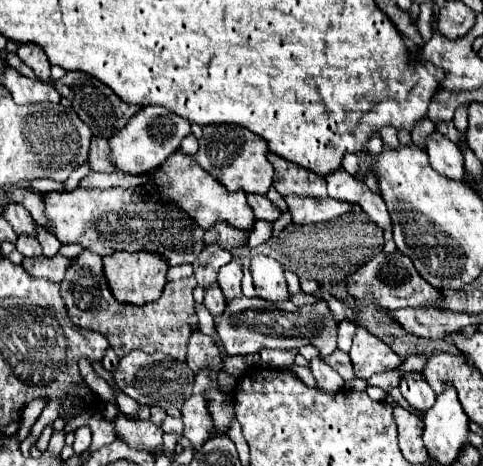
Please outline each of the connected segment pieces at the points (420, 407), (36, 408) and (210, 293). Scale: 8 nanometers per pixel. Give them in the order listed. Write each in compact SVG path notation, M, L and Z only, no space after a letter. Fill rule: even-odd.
M405 373L399 389L407 403L417 411L427 411L435 403L435 393L433 389L429 389L429 383L425 381L425 377L421 377L421 373Z
M37 398L31 401L23 410L22 417L21 417L21 427L18 432L15 434L15 438L17 441L22 442L40 416L41 412L43 411L45 405L47 405L48 399L46 398Z
M213 283L211 287L205 289L205 301L203 303L205 303L207 311L213 317L217 317L217 313L225 311L225 297L223 297L223 293L221 293L221 289L219 289L217 283Z

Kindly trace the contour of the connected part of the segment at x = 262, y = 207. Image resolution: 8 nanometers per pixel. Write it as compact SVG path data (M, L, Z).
M247 193L247 203L249 203L249 207L253 209L253 213L255 213L257 219L275 221L275 219L281 215L279 209L277 209L265 195L253 195L253 193Z

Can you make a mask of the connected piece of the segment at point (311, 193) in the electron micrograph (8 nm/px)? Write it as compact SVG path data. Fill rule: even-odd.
M267 153L269 163L275 167L275 189L285 195L301 195L301 197L327 197L325 189L325 177L303 169L291 161L285 161L283 157L275 153Z

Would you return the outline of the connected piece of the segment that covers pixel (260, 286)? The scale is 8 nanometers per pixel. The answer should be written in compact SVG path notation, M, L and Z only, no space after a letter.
M253 255L251 257L251 275L257 297L267 301L287 301L289 289L285 281L285 269L271 257Z

